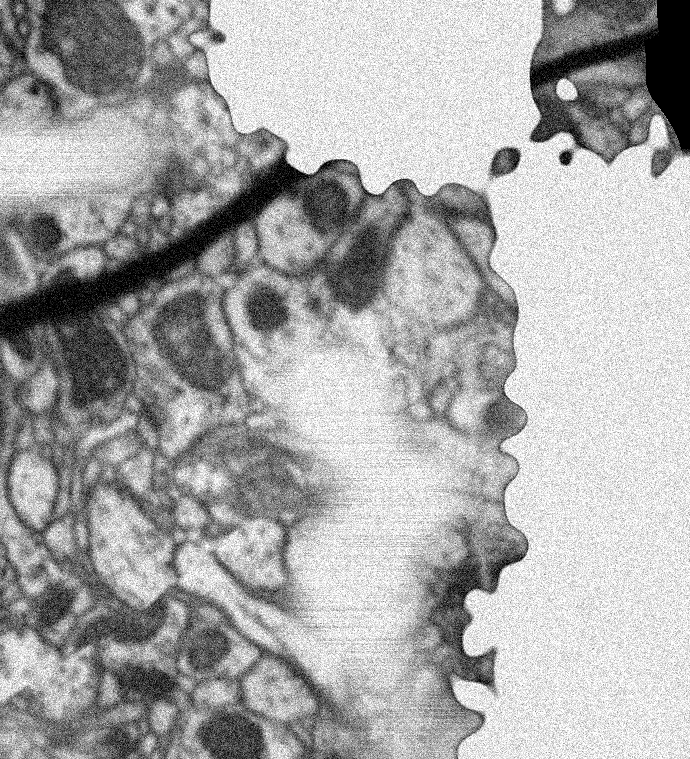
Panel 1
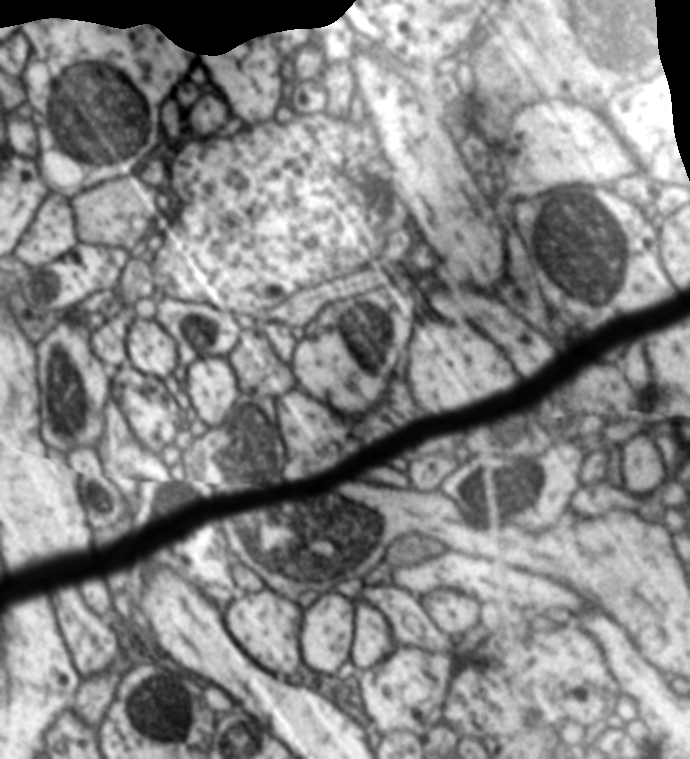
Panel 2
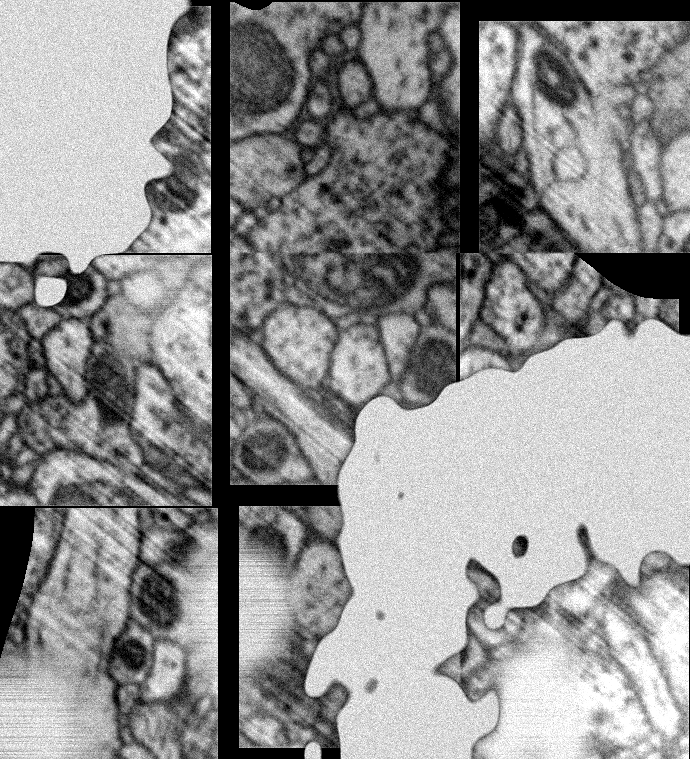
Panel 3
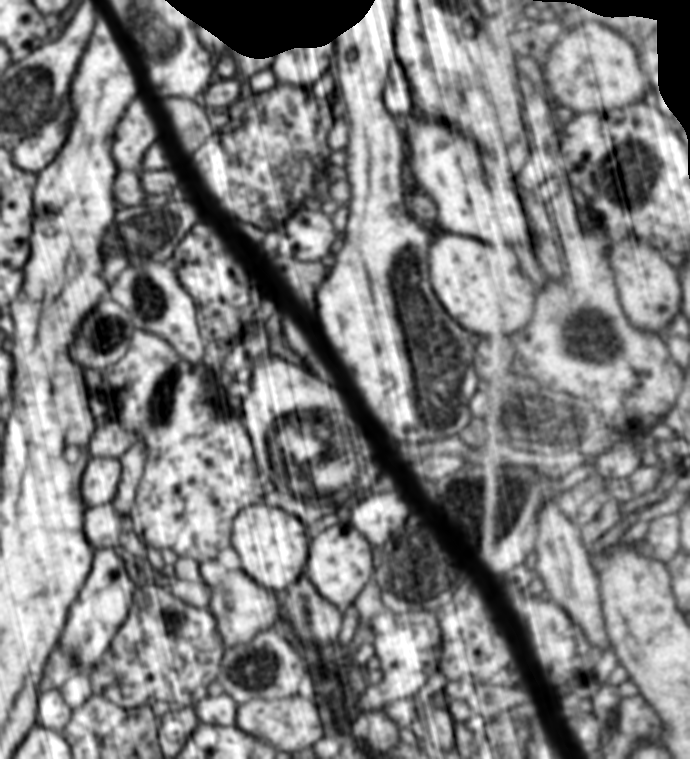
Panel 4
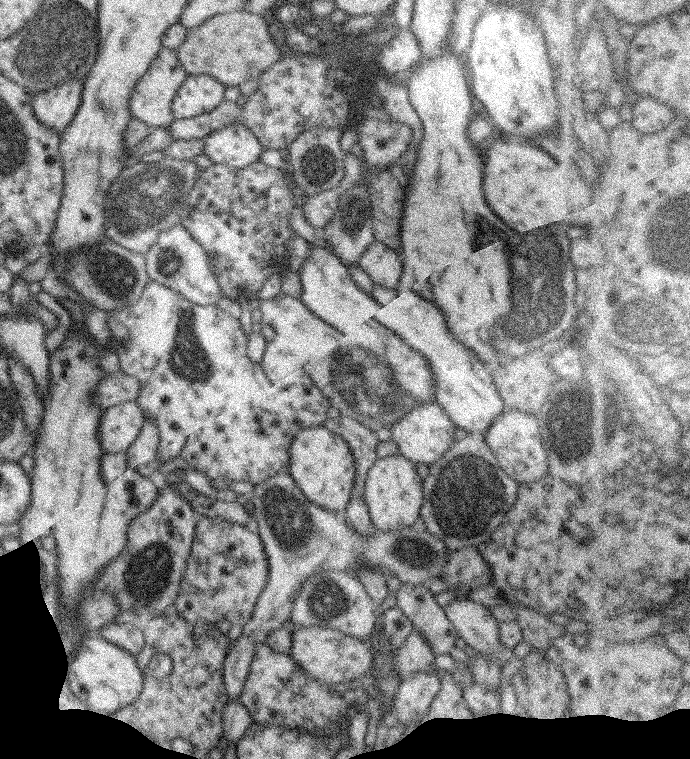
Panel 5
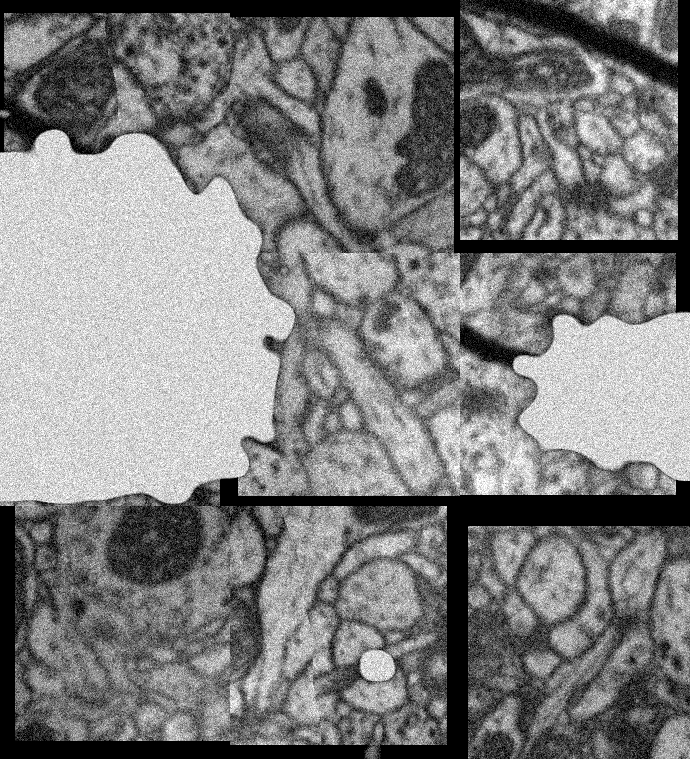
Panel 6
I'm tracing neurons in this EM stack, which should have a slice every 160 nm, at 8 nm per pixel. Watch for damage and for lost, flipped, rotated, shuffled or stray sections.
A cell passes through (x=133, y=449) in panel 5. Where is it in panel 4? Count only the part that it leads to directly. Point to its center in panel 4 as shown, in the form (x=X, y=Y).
(x=132, y=463)

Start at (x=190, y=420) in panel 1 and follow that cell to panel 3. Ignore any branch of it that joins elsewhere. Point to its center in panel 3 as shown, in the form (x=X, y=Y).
(x=99, y=427)

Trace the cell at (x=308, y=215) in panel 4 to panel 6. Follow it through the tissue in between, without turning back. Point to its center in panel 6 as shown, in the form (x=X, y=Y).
(x=633, y=576)

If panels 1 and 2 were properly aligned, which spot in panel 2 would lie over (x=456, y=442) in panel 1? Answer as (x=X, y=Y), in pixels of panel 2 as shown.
(x=474, y=512)

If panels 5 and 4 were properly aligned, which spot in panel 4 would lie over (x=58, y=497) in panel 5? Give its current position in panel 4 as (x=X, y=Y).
(x=19, y=557)

